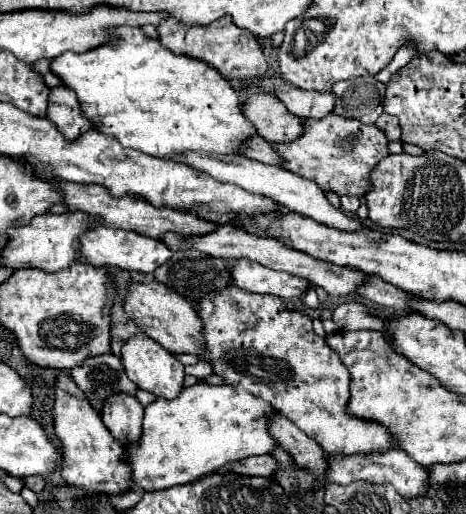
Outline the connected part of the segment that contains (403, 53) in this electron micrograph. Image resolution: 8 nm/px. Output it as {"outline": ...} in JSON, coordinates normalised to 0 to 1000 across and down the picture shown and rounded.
{"outline":[[[867,88],[856,93],[835,126],[826,128],[826,132],[813,140],[809,156],[818,156],[822,163],[830,163],[835,152],[839,152],[852,136],[871,128],[886,115],[893,103],[895,99],[884,89]]]}

